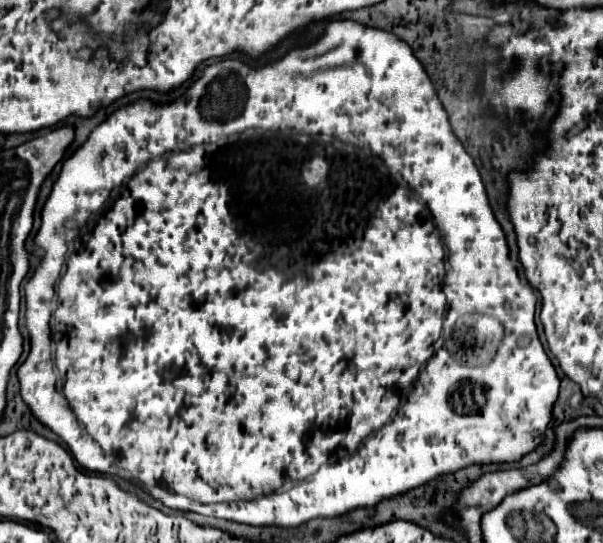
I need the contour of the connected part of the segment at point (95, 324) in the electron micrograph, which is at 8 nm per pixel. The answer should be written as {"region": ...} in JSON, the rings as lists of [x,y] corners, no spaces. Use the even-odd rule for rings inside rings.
{"region":[[[342,20],[342,22],[330,22],[330,24],[328,24],[328,26],[326,26],[326,32],[324,32],[324,36],[322,36],[322,38],[320,38],[320,40],[318,40],[318,42],[314,42],[314,44],[310,44],[310,46],[306,46],[306,48],[300,48],[300,50],[292,50],[292,52],[288,52],[288,54],[286,54],[286,56],[284,56],[284,58],[282,58],[282,60],[278,60],[278,62],[274,62],[274,64],[266,64],[266,66],[262,66],[262,68],[252,68],[252,66],[246,66],[246,64],[242,64],[242,60],[230,60],[230,58],[224,58],[224,60],[218,60],[218,62],[214,62],[214,64],[210,64],[210,66],[208,66],[208,68],[206,68],[206,70],[204,70],[204,74],[202,74],[202,76],[200,76],[200,78],[198,78],[198,80],[196,80],[196,82],[194,82],[194,84],[192,84],[192,86],[190,86],[190,88],[188,88],[188,90],[186,90],[186,94],[184,94],[184,98],[182,98],[182,100],[176,100],[176,102],[174,102],[174,104],[164,104],[164,106],[150,106],[150,102],[148,102],[148,100],[140,100],[140,102],[136,102],[136,104],[132,104],[132,106],[126,106],[126,108],[120,108],[120,110],[116,110],[116,112],[114,112],[114,114],[112,114],[112,116],[110,116],[110,118],[108,118],[108,120],[106,120],[106,122],[102,122],[102,124],[100,124],[100,126],[98,126],[98,128],[94,128],[94,130],[92,130],[92,134],[90,134],[90,136],[88,136],[88,140],[86,140],[86,142],[84,142],[84,144],[82,144],[82,146],[80,146],[80,148],[78,148],[78,150],[76,150],[76,152],[74,152],[74,154],[72,154],[72,156],[68,156],[68,158],[66,158],[66,160],[64,160],[64,164],[62,164],[62,172],[60,172],[60,176],[58,176],[58,180],[56,180],[56,184],[54,184],[54,192],[52,192],[52,194],[50,194],[50,196],[48,196],[48,200],[46,200],[46,204],[44,204],[44,208],[42,208],[42,226],[40,226],[40,230],[38,230],[38,234],[36,234],[36,244],[38,244],[38,246],[40,246],[40,248],[42,248],[42,262],[40,262],[40,266],[38,266],[38,270],[36,270],[36,272],[34,272],[34,276],[32,276],[32,280],[30,280],[30,282],[28,282],[28,284],[26,284],[26,328],[28,328],[28,334],[30,334],[30,338],[32,338],[32,340],[30,340],[30,344],[32,344],[32,348],[30,348],[30,354],[28,354],[28,358],[26,358],[26,362],[24,362],[24,364],[22,364],[22,366],[20,366],[20,368],[18,368],[18,370],[20,370],[20,372],[18,372],[18,380],[20,380],[20,394],[22,394],[22,398],[24,398],[24,402],[26,402],[26,404],[28,404],[28,406],[30,406],[30,410],[32,410],[32,414],[34,414],[34,416],[36,416],[36,418],[38,418],[38,420],[40,420],[40,422],[42,422],[42,424],[46,424],[46,426],[48,426],[48,428],[50,428],[50,430],[52,430],[52,432],[56,432],[56,434],[58,434],[58,436],[60,436],[60,438],[62,438],[62,440],[64,440],[64,442],[66,442],[66,446],[68,446],[68,448],[70,448],[70,452],[72,452],[72,454],[74,454],[74,458],[76,458],[76,462],[78,462],[78,464],[80,464],[80,466],[82,466],[82,468],[86,468],[86,470],[92,470],[92,472],[100,472],[100,474],[110,474],[110,476],[120,476],[120,478],[128,478],[128,480],[134,480],[134,482],[140,482],[140,484],[144,484],[144,488],[146,488],[146,490],[148,490],[148,492],[150,492],[150,494],[152,494],[152,496],[154,496],[154,498],[156,498],[156,500],[160,500],[160,502],[162,502],[162,504],[164,504],[164,506],[168,506],[168,508],[174,508],[174,510],[182,510],[182,512],[196,512],[196,514],[202,514],[202,516],[214,516],[214,518],[226,518],[226,520],[234,520],[234,522],[244,522],[244,524],[250,524],[250,526],[300,526],[300,524],[304,524],[304,522],[308,522],[308,520],[312,520],[312,518],[332,518],[332,516],[340,516],[340,514],[346,514],[346,512],[350,512],[350,510],[354,510],[354,508],[358,508],[358,506],[376,506],[376,504],[378,504],[378,502],[380,502],[380,500],[384,500],[384,498],[392,498],[392,496],[398,496],[398,494],[404,494],[404,492],[408,492],[408,490],[412,490],[412,488],[418,488],[418,486],[422,486],[422,484],[426,484],[426,482],[430,482],[430,480],[434,480],[434,478],[438,478],[438,476],[444,476],[444,474],[450,474],[450,472],[456,472],[456,470],[460,470],[460,468],[466,468],[466,466],[470,466],[470,464],[488,464],[488,462],[490,462],[490,464],[492,464],[492,462],[494,462],[494,464],[502,464],[502,462],[518,462],[518,460],[520,460],[520,458],[522,458],[522,456],[524,456],[524,454],[528,454],[528,452],[532,452],[532,450],[534,450],[534,448],[536,448],[536,446],[538,446],[538,444],[540,444],[540,442],[542,442],[542,440],[544,440],[544,430],[546,430],[546,426],[548,426],[548,424],[550,424],[550,418],[552,418],[552,406],[554,406],[554,402],[556,402],[556,398],[558,398],[558,388],[560,388],[560,380],[558,380],[558,376],[556,376],[556,370],[554,370],[554,366],[552,366],[552,362],[550,362],[550,358],[548,358],[548,354],[546,354],[546,350],[544,350],[544,346],[542,346],[542,342],[540,342],[540,338],[538,338],[538,332],[536,332],[536,324],[534,324],[534,308],[536,308],[536,296],[534,296],[534,290],[532,290],[532,286],[530,286],[530,284],[526,284],[526,282],[522,282],[522,280],[520,280],[520,276],[518,276],[518,270],[516,270],[516,266],[514,266],[514,262],[508,262],[508,260],[510,260],[510,250],[498,250],[498,248],[502,248],[502,242],[504,242],[504,244],[506,244],[506,236],[504,236],[504,232],[502,232],[502,228],[500,228],[500,224],[498,224],[498,222],[496,222],[496,218],[494,218],[494,212],[492,212],[492,208],[490,208],[490,204],[488,204],[488,196],[486,196],[486,190],[484,190],[484,184],[482,184],[482,180],[480,180],[480,174],[478,174],[478,170],[476,170],[476,166],[474,166],[474,162],[472,162],[472,158],[470,158],[470,156],[468,156],[468,152],[466,152],[466,150],[464,150],[464,148],[462,148],[462,144],[460,144],[460,140],[458,140],[458,138],[456,138],[456,136],[454,136],[454,134],[452,134],[452,130],[450,130],[450,122],[448,122],[448,114],[446,114],[446,112],[444,112],[444,108],[442,108],[442,102],[440,102],[440,100],[438,100],[438,96],[436,96],[436,90],[434,90],[434,86],[432,86],[432,82],[430,82],[430,78],[428,78],[428,76],[426,76],[426,72],[424,72],[424,68],[422,68],[422,64],[420,64],[420,62],[418,62],[418,60],[416,60],[416,58],[414,58],[414,54],[412,54],[412,50],[410,50],[410,46],[408,46],[408,44],[406,44],[406,42],[402,42],[402,40],[398,40],[398,38],[396,38],[396,36],[394,36],[394,34],[390,34],[390,32],[384,32],[384,30],[376,30],[376,28],[366,28],[366,26],[362,26],[362,24],[358,24],[358,22],[350,22],[350,20]],[[330,52],[336,52],[336,56],[334,56],[334,58],[332,58],[332,56],[328,56],[328,54],[330,54]],[[397,170],[398,170],[398,172],[400,172],[400,176],[402,176],[402,178],[404,178],[404,180],[406,180],[406,182],[408,182],[408,186],[410,186],[410,188],[412,188],[412,190],[414,190],[414,192],[418,192],[418,194],[420,194],[420,198],[422,198],[422,200],[424,200],[424,202],[428,202],[428,208],[430,208],[430,212],[432,212],[432,218],[434,218],[434,220],[432,220],[432,218],[426,218],[426,216],[424,216],[424,204],[420,204],[420,202],[418,202],[418,200],[416,200],[416,198],[414,198],[414,192],[410,192],[410,188],[408,188],[408,186],[406,186],[406,182],[404,182],[404,180],[402,180],[402,178],[395,178],[395,172],[397,172]],[[286,198],[294,198],[294,206],[292,206],[292,204],[290,204],[290,206],[288,206],[288,202],[286,202]],[[442,241],[443,241],[443,242],[444,242],[444,244],[445,244],[445,246],[446,246],[446,249],[447,249],[447,258],[446,258],[446,260],[447,260],[447,263],[448,263],[448,265],[447,265],[447,270],[446,270],[446,282],[444,282],[444,294],[446,294],[446,302],[448,302],[448,310],[446,310],[446,316],[464,316],[464,314],[486,314],[486,316],[492,316],[492,318],[498,318],[498,320],[500,320],[500,324],[502,324],[502,322],[508,322],[508,328],[504,328],[504,338],[502,338],[502,342],[500,342],[500,348],[498,348],[498,352],[496,352],[496,356],[494,356],[494,360],[492,360],[492,362],[490,362],[490,364],[486,364],[486,366],[476,366],[476,368],[474,368],[474,370],[470,370],[470,366],[464,366],[464,364],[460,364],[460,362],[455,362],[455,361],[454,361],[454,358],[452,358],[452,354],[450,354],[450,352],[448,352],[448,348],[446,348],[446,346],[442,346],[442,350],[438,350],[438,352],[436,352],[436,354],[434,354],[434,342],[436,342],[436,340],[438,340],[438,336],[440,336],[440,330],[442,330],[442,318],[440,318],[440,316],[442,316],[442,306],[444,306],[444,300],[442,300],[442,258],[444,258],[444,256],[446,256],[446,250],[444,250],[444,244],[442,244]],[[58,278],[60,278],[60,284],[58,284],[58,300],[56,300],[56,308],[54,308],[54,294],[56,294],[56,290],[54,290],[54,288],[56,288],[56,282],[58,282]],[[506,290],[514,290],[514,294],[512,294],[512,296],[506,296]]]}

